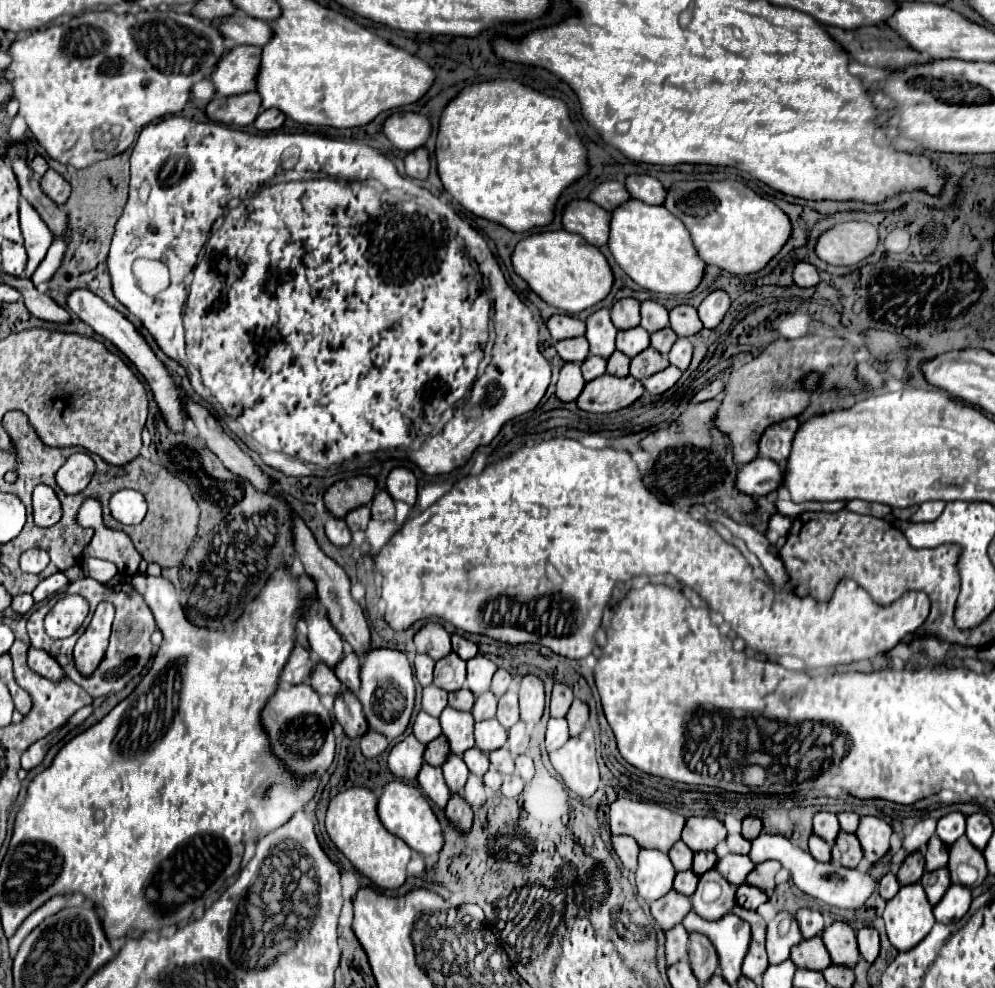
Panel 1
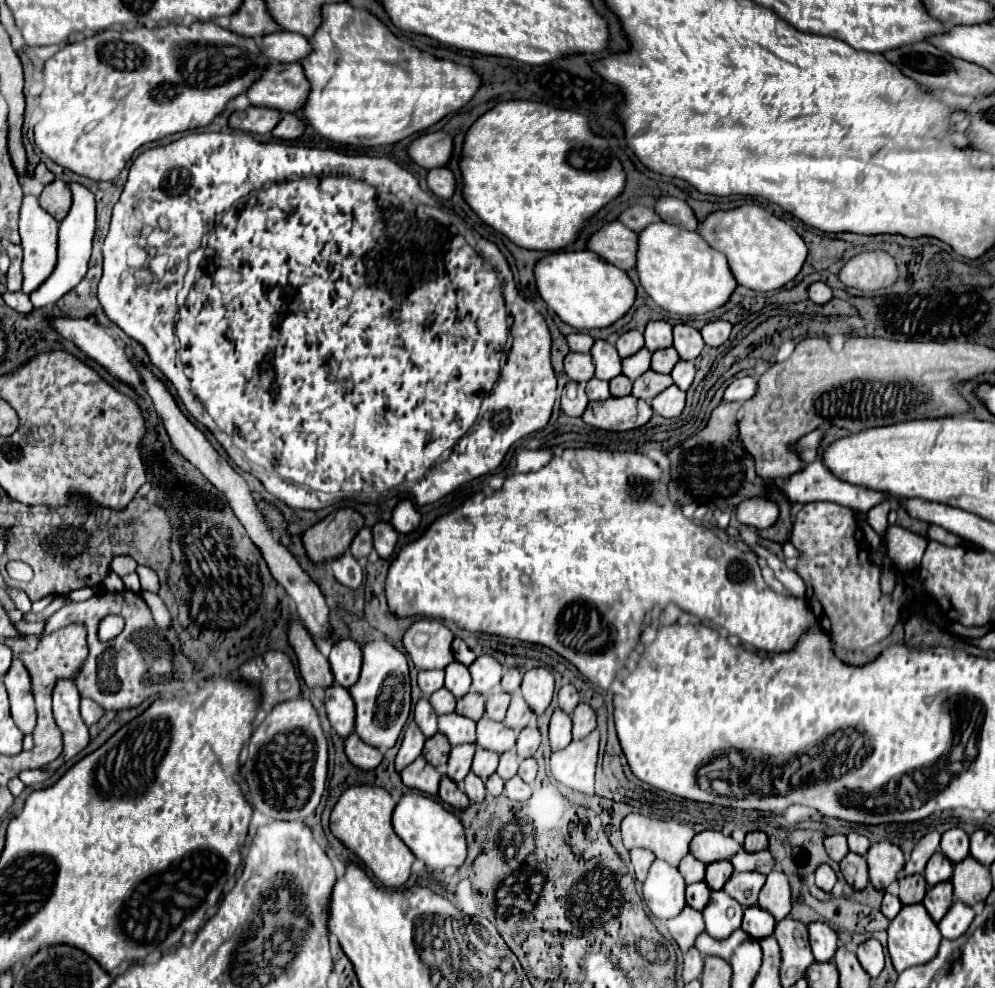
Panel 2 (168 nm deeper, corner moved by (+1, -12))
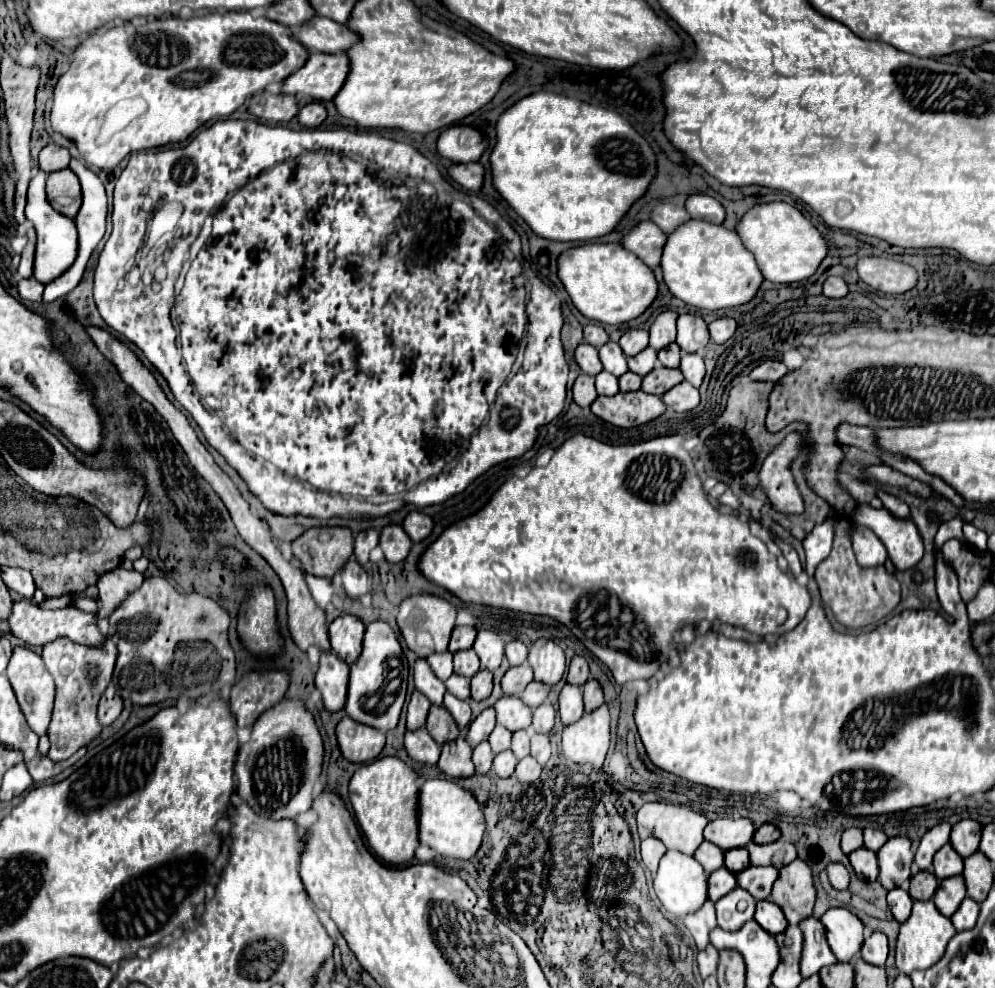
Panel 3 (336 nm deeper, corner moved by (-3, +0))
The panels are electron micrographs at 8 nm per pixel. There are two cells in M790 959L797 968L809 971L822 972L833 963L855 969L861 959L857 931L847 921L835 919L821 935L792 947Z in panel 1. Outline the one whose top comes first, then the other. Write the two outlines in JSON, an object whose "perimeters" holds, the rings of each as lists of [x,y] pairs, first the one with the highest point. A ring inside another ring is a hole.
{"perimeters":[[[[835,919],[826,926],[821,937],[834,964],[855,969],[861,954],[857,946],[857,931],[847,921]]],[[[821,935],[809,940],[803,939],[800,944],[792,947],[790,959],[797,968],[809,971],[822,972],[833,964]]]]}

